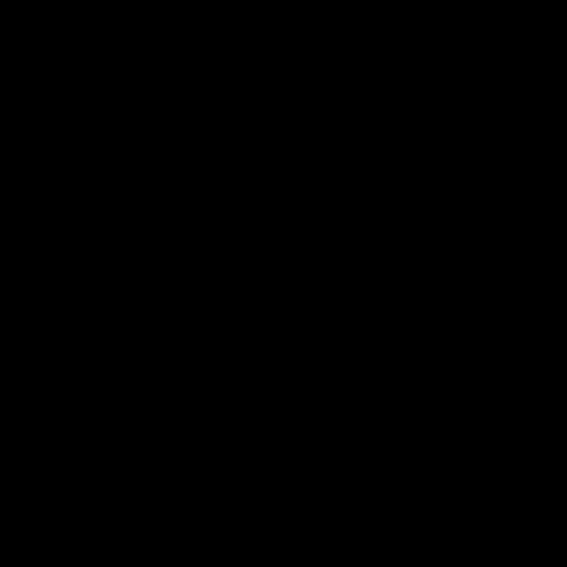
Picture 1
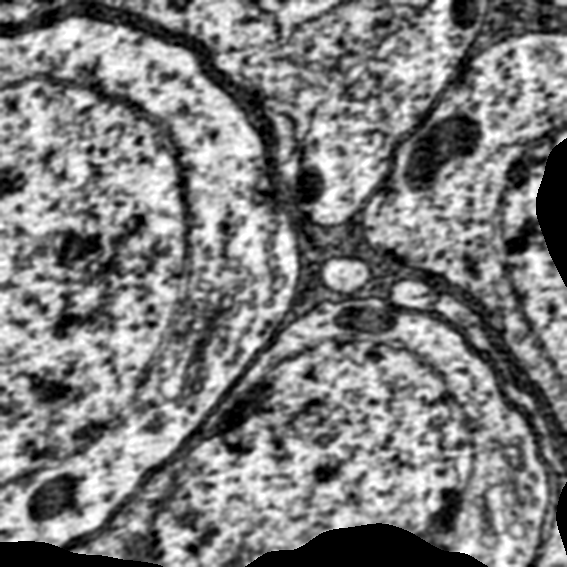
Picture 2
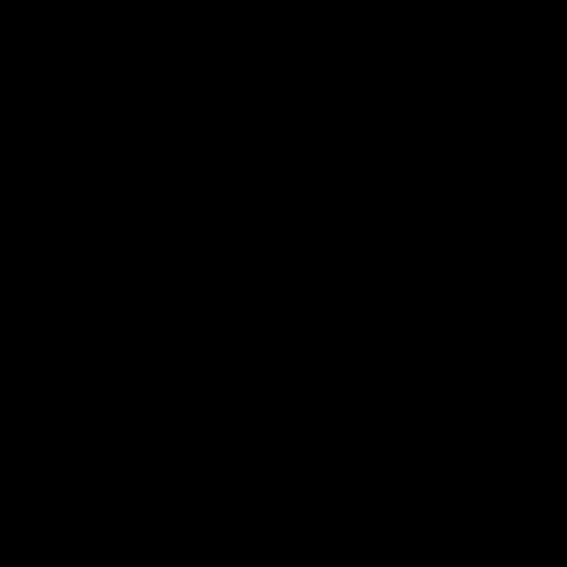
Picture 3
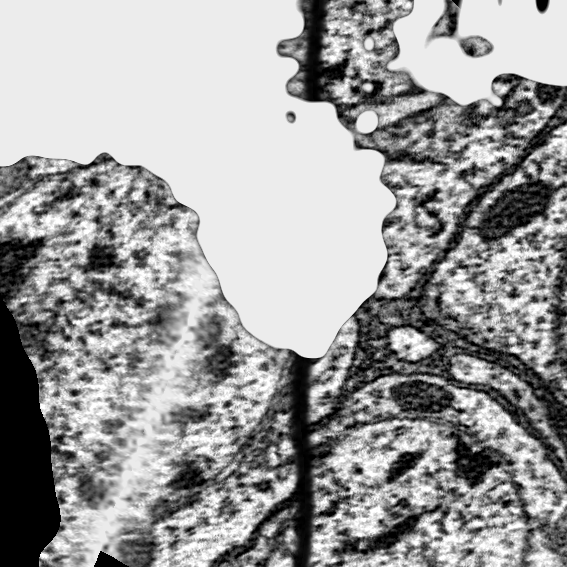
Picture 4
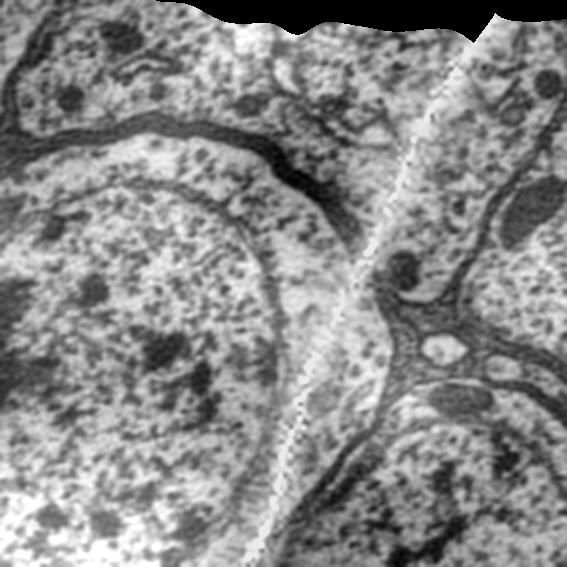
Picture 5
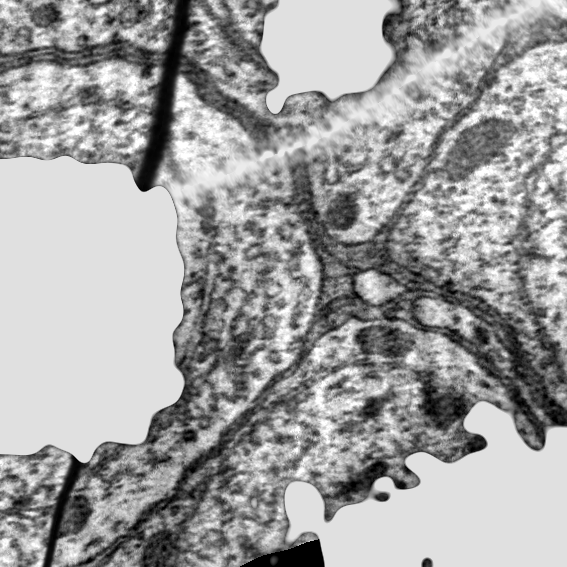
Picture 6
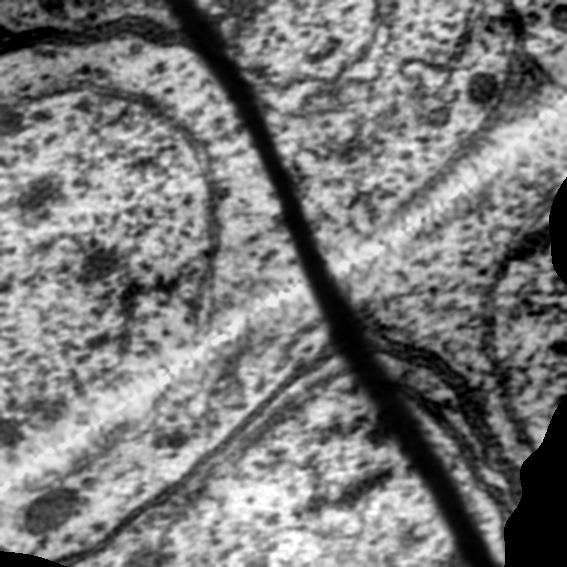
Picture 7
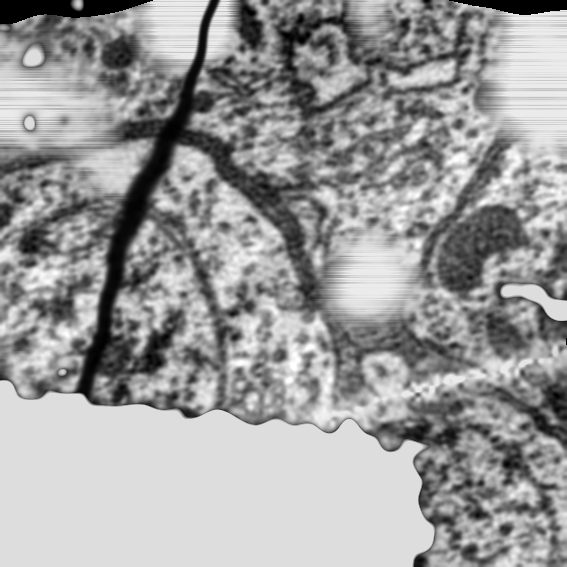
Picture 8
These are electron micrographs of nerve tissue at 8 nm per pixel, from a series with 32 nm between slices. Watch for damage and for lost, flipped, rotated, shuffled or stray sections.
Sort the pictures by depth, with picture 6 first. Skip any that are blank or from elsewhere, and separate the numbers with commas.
6, 4, 5, 7, 2, 8

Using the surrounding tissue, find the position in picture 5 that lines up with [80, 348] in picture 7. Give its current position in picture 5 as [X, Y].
[161, 435]

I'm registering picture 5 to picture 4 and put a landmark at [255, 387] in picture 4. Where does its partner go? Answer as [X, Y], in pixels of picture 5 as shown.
[242, 430]

